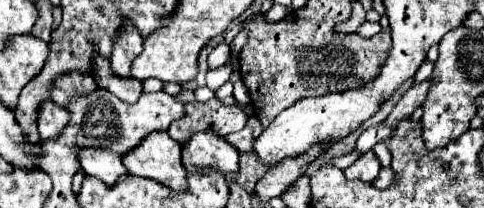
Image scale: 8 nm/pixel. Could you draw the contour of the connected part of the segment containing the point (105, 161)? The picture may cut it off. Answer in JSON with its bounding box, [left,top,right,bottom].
[79,150,127,184]

